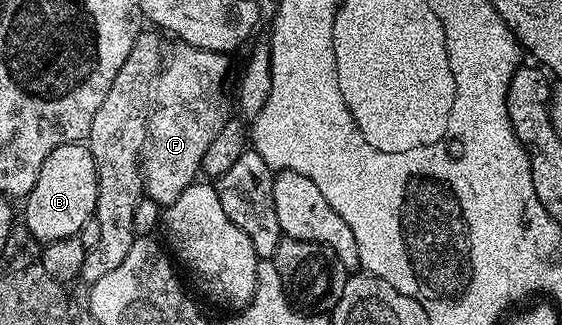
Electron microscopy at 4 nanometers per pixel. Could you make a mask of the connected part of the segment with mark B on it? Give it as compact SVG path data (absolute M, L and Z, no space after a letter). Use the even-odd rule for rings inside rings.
M68 142L55 148L39 164L29 203L25 206L25 226L41 244L72 238L86 229L97 209L97 169L88 145Z

